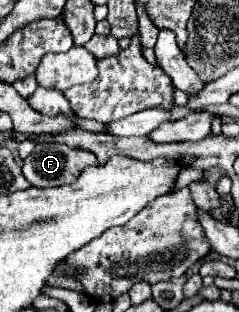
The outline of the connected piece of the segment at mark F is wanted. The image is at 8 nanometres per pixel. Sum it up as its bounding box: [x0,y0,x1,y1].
[23,142,97,188]

